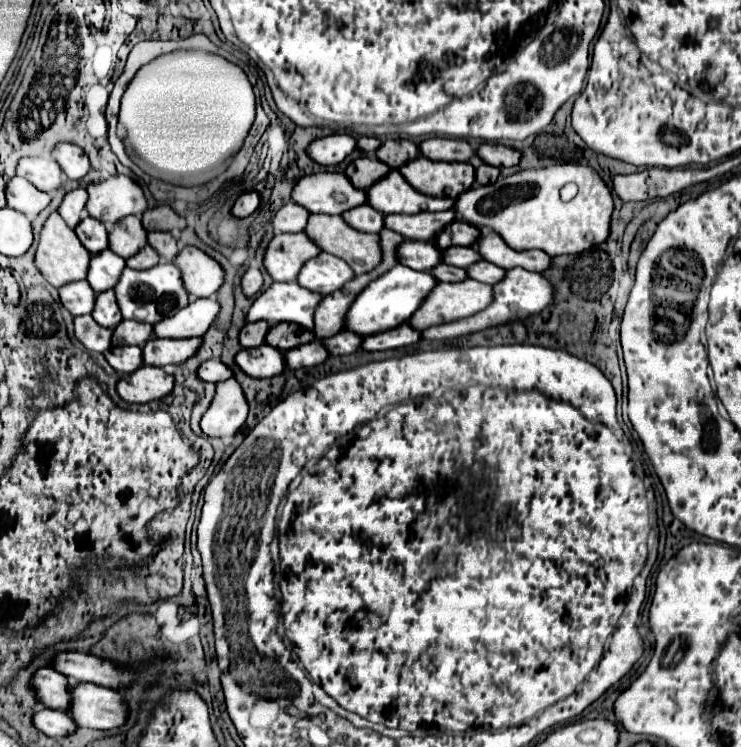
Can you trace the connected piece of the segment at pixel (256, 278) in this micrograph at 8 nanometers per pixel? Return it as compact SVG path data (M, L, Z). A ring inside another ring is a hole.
M248 268L248 272L242 276L242 288L248 298L256 296L262 290L262 284L264 284L264 276L258 268Z

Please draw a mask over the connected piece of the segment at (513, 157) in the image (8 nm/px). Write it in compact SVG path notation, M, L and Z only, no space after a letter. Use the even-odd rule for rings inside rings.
M482 144L478 148L478 158L492 166L518 166L520 152L516 148L504 146L504 144Z

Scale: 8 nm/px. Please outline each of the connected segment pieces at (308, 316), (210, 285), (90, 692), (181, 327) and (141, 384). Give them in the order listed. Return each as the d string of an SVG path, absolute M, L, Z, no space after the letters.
M276 282L268 290L260 292L252 304L246 320L266 320L270 326L280 322L294 322L308 330L314 328L314 310L324 296L302 288L298 282Z
M186 246L176 258L176 266L182 272L186 290L194 296L212 296L224 284L222 266L196 246Z
M76 684L70 694L72 706L68 714L82 728L112 730L128 720L128 702L116 690L98 684Z
M198 298L190 302L188 308L182 308L174 314L174 318L164 318L162 322L154 324L154 334L158 338L194 338L194 336L204 336L208 328L214 324L216 316L220 314L220 302L216 298Z
M146 366L118 382L118 394L132 404L146 404L160 400L174 390L174 376L166 374L162 368Z

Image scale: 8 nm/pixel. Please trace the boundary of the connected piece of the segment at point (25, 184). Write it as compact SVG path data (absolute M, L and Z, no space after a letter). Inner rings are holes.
M16 176L6 188L6 200L10 208L24 212L28 218L36 218L50 204L50 194L38 190L28 180Z

